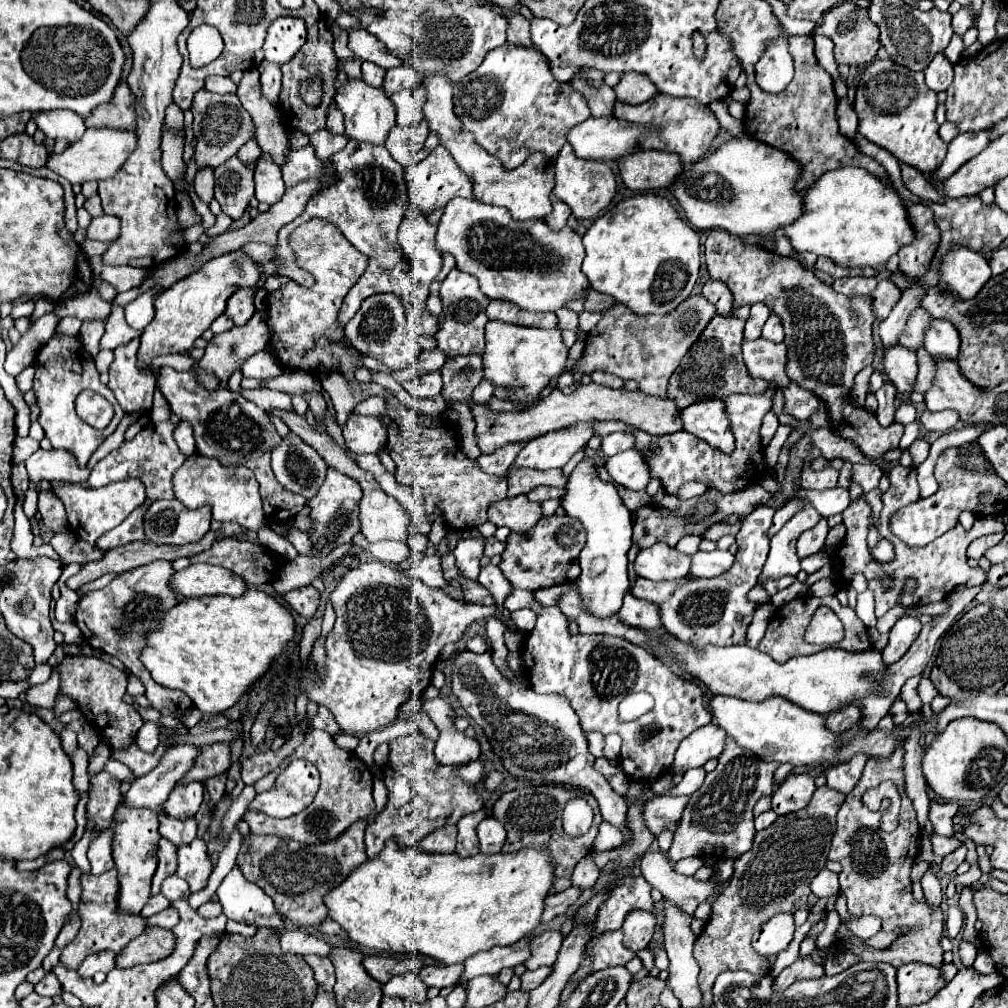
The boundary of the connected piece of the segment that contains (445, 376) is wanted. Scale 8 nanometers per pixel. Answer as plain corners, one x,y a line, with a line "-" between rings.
464,354
456,358
448,358
440,368
444,388
442,396
448,402
468,402
468,396
482,380
482,356
480,354

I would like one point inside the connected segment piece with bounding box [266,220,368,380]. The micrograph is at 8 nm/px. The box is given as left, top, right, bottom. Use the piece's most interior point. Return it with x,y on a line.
303,320

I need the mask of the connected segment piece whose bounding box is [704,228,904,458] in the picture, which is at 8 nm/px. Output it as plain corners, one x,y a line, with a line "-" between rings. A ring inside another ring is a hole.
714,228
706,238
706,268
712,280
722,280
728,284
728,288
734,294
734,308
740,308
744,304
766,304
776,316
782,318
784,324
784,344
788,346
788,362
786,362
786,374
790,380
794,380
798,386
814,392
820,400
826,402
830,410
830,422
832,428
842,434
844,438
850,438
856,442
856,446
862,450
862,454
868,454
868,458
882,458
892,448
898,448
898,442
904,434
902,424
890,424
888,428
878,426
876,416
868,412
866,408
858,408
850,402
850,388
854,384
854,376
872,364
874,358
874,342
872,342
872,324
874,314
872,306
868,302
868,296
842,296
836,294
832,286
820,282
810,270
800,268
800,264
794,258
784,258
772,250
764,250
762,246
748,244
740,236
728,234
726,230

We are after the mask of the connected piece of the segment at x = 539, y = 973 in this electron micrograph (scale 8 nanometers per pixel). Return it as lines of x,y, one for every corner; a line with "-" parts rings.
540,968
540,970
534,970
534,972
526,970
526,972
520,976
520,980
522,980
520,990
524,990
524,992
534,990
536,986
540,986
540,982
544,982
544,978
550,976
550,972
552,972
552,968

